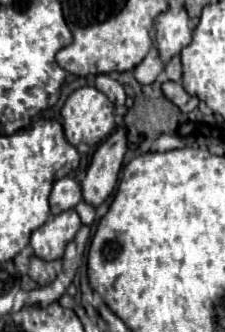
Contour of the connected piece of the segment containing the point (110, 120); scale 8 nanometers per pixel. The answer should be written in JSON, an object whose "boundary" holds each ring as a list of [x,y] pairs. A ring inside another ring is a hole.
{"boundary":[[[81,87],[61,109],[65,137],[71,145],[99,145],[115,129],[115,105],[95,87]]]}

